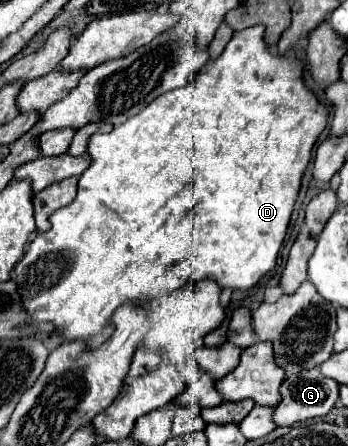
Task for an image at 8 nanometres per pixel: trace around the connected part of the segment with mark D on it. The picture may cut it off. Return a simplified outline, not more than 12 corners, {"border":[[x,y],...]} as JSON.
{"border":[[236,31],[94,133],[16,265],[98,347],[194,281],[254,287],[328,107]]}

